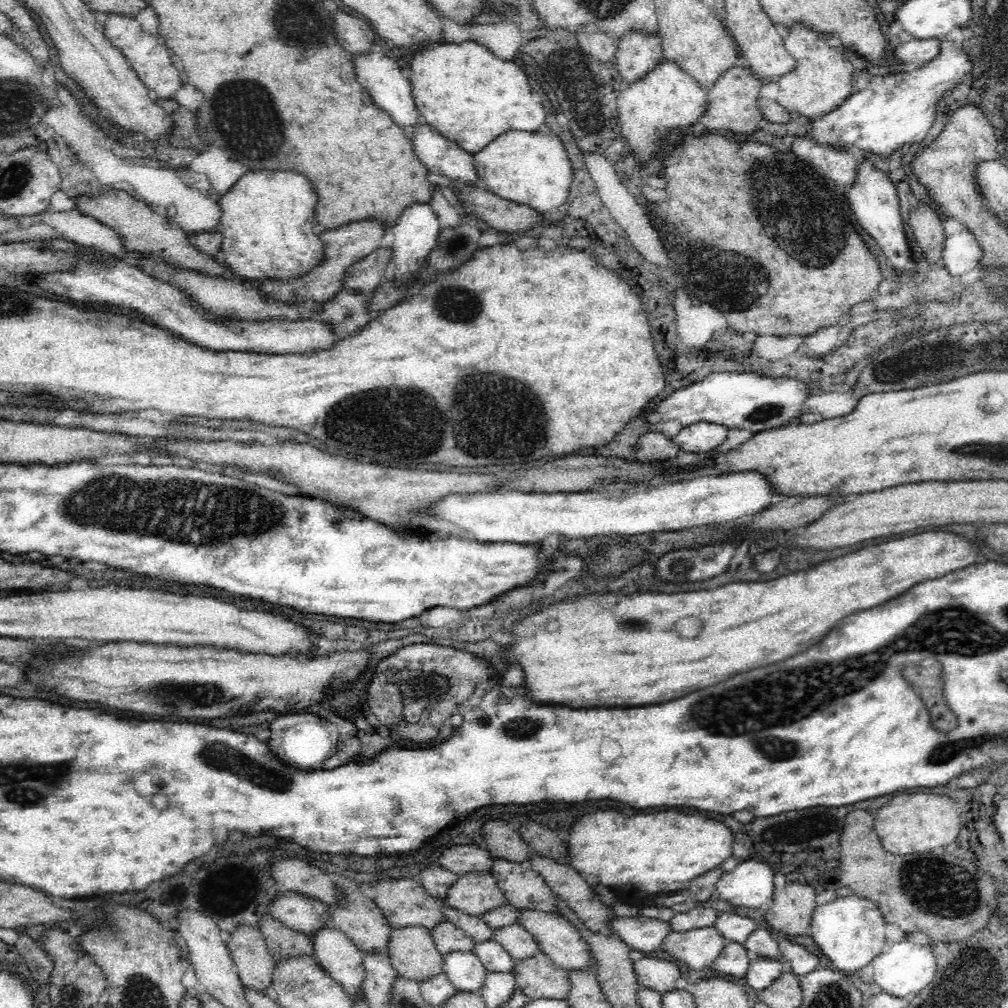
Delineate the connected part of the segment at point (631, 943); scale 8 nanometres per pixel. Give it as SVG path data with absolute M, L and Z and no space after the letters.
M640 916L630 919L620 917L614 924L614 929L618 930L617 936L630 949L641 951L643 954L660 950L666 944L668 936L676 932L670 922Z

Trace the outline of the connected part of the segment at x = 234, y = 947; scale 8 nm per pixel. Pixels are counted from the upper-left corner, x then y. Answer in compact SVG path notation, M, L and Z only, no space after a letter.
M241 926L226 936L226 944L237 966L237 973L247 988L276 1000L272 988L273 972L278 961L267 948L261 929Z

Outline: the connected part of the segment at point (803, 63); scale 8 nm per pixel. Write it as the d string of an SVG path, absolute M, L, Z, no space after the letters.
M802 26L789 30L785 47L798 62L798 68L775 80L779 86L776 100L791 114L802 115L810 120L837 111L852 94L852 80L855 78L855 70L842 56L842 52L827 44L819 34Z

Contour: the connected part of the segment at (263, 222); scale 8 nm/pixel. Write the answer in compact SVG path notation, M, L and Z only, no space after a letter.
M248 170L234 186L230 186L225 194L220 196L220 206L221 206L221 217L219 220L219 227L210 228L210 230L201 230L196 232L191 232L189 234L190 242L206 254L215 256L219 250L223 250L225 256L225 263L229 264L229 267L237 272L239 276L248 276L249 278L266 278L268 276L272 277L290 277L298 276L304 272L308 272L310 268L314 268L314 265L318 264L323 258L323 242L320 240L319 235L316 236L312 232L312 226L316 224L316 204L318 204L318 194L312 186L312 182L300 174L300 172L292 172L292 170Z

